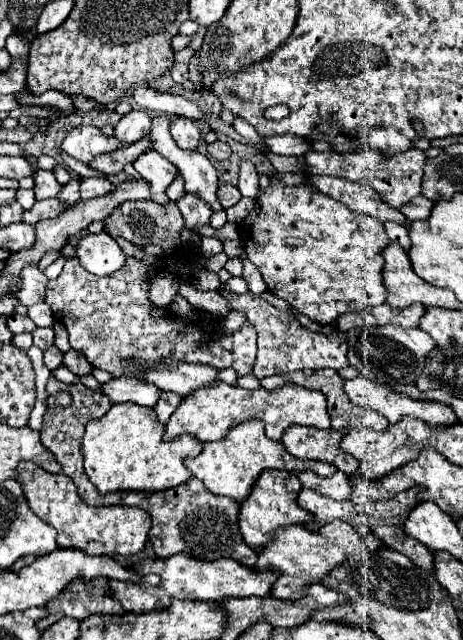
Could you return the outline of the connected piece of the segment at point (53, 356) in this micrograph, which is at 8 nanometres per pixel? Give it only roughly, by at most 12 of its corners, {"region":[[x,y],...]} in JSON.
{"region":[[55,345],[43,351],[49,369],[61,365],[61,353]]}

